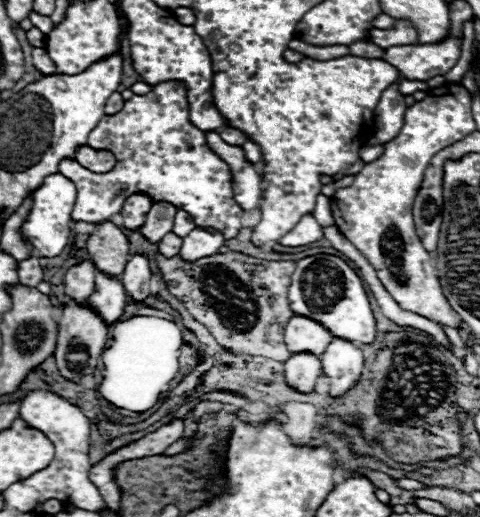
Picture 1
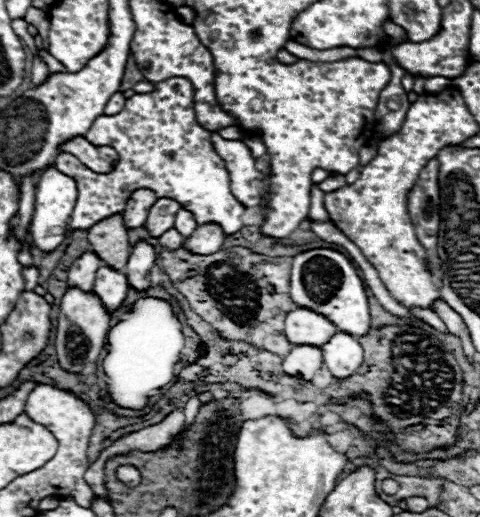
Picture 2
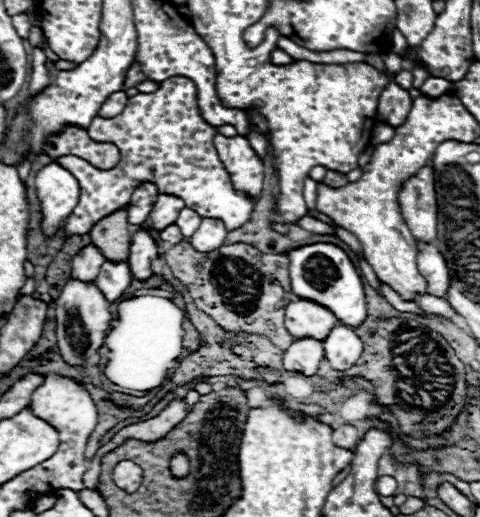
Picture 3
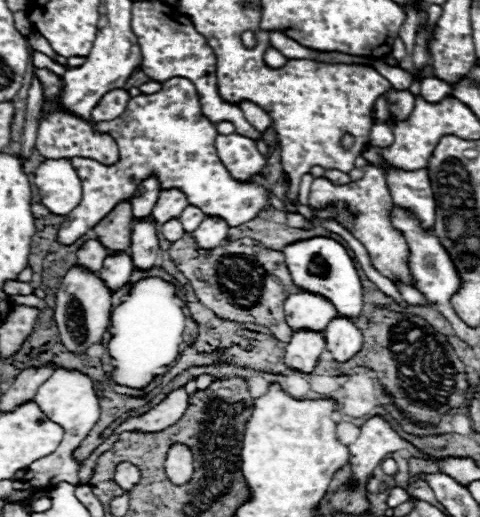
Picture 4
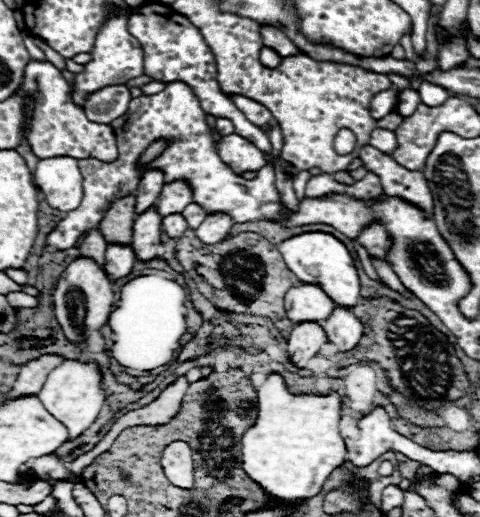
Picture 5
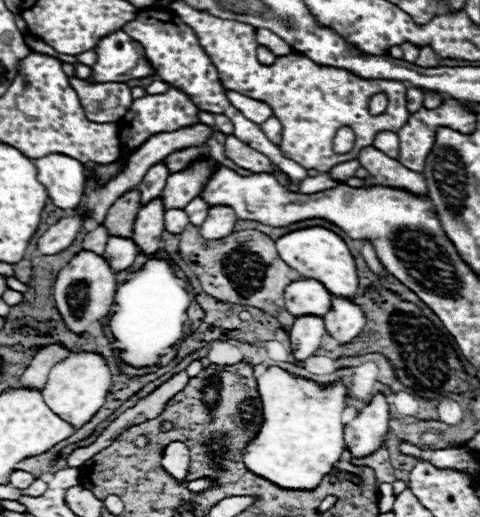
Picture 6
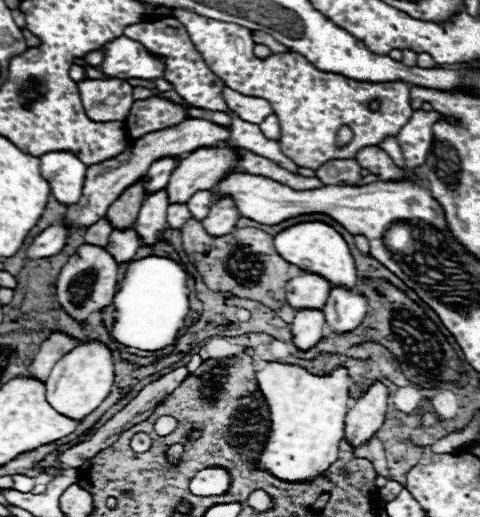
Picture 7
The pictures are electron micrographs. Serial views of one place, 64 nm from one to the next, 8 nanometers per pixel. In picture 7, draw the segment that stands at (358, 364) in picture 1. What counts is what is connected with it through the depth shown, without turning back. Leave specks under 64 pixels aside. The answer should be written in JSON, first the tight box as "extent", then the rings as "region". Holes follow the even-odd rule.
{"extent":[324,286,368,332],"region":[[[332,286],[328,302],[324,304],[326,324],[334,332],[350,332],[362,324],[368,312],[368,298],[358,290]]]}

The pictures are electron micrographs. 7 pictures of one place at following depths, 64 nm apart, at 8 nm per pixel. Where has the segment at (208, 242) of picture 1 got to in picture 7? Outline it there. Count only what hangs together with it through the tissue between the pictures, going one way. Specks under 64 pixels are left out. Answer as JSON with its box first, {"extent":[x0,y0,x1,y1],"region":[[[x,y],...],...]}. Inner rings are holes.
{"extent":[202,196,240,236],"region":[[[222,196],[212,204],[208,218],[204,218],[202,224],[204,224],[204,230],[208,234],[224,236],[224,234],[230,234],[236,228],[238,218],[240,218],[240,214],[238,214],[234,200],[230,196]]]}

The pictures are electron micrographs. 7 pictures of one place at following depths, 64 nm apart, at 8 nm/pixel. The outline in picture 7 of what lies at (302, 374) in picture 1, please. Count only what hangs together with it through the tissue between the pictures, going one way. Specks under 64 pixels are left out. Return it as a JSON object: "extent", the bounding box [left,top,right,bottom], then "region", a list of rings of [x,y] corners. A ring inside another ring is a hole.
{"extent":[292,310,324,350],"region":[[[296,310],[292,320],[292,340],[300,350],[312,348],[322,338],[324,328],[322,310]]]}

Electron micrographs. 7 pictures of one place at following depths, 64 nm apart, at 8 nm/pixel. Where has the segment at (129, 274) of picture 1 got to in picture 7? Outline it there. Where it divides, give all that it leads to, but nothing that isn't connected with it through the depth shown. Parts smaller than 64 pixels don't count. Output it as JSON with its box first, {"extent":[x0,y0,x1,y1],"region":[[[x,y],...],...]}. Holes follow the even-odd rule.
{"extent":[134,188,168,244],"region":[[[166,188],[158,190],[156,194],[148,194],[140,214],[134,222],[134,230],[140,234],[140,240],[148,244],[156,244],[162,238],[164,224],[166,224],[166,210],[168,210],[168,194]]]}

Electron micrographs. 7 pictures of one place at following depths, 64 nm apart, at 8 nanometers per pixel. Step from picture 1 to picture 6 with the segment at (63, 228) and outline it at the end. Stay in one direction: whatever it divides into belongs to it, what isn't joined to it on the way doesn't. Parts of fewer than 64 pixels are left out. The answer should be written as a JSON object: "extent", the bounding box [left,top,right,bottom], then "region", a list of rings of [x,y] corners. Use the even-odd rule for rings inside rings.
{"extent":[36,154,84,208],"region":[[[50,154],[36,160],[38,180],[46,186],[48,196],[58,208],[76,208],[84,194],[84,166],[76,158]]]}

